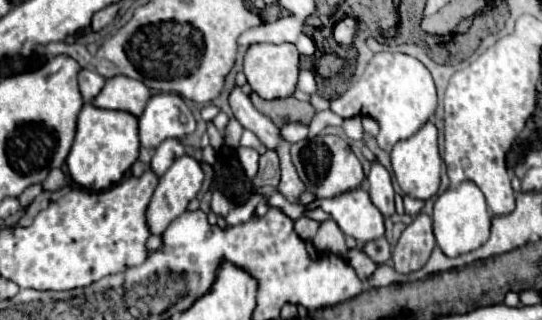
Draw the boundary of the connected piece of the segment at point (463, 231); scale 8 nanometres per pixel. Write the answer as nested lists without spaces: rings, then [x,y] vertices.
[[[461,182],[459,186],[447,188],[441,196],[437,196],[433,208],[433,232],[443,254],[453,258],[483,246],[489,238],[489,226],[491,214],[485,206],[485,196],[477,190],[477,186],[473,186],[473,182]]]

